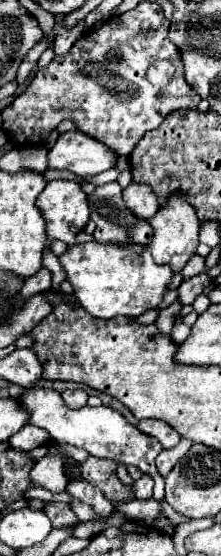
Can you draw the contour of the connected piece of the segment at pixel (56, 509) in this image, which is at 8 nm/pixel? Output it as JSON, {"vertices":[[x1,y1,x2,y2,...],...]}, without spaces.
{"vertices":[[48,501,42,511,50,517,50,521,52,521,54,527,68,527,68,525,76,525,76,523,78,523,78,519,76,519,76,515,70,511,68,503]]}

